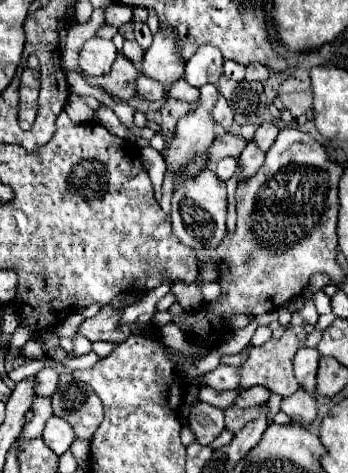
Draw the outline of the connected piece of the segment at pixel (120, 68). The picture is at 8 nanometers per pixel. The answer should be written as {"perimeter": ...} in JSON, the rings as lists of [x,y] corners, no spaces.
{"perimeter":[[[118,54],[116,62],[112,64],[112,72],[108,76],[90,78],[81,68],[80,73],[90,86],[98,86],[104,92],[108,92],[112,98],[118,98],[118,100],[130,100],[136,94],[134,80],[140,74],[136,66],[124,58],[124,54]]]}

